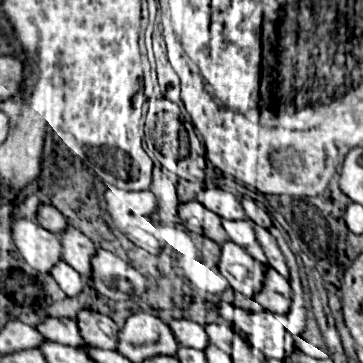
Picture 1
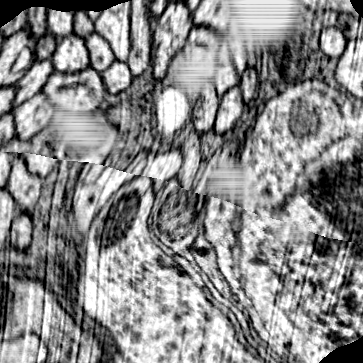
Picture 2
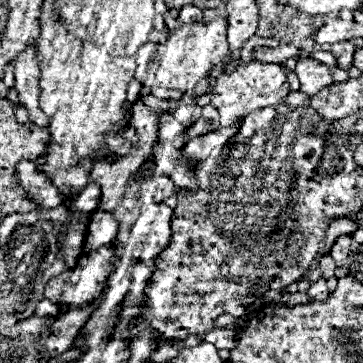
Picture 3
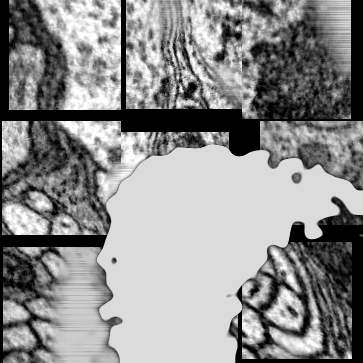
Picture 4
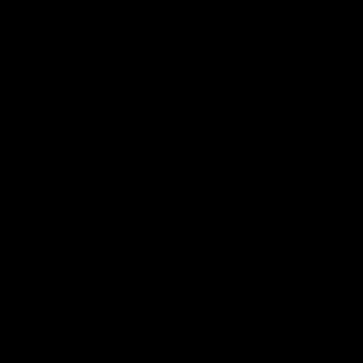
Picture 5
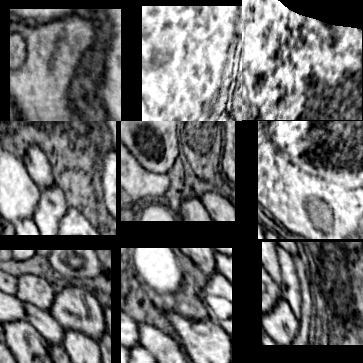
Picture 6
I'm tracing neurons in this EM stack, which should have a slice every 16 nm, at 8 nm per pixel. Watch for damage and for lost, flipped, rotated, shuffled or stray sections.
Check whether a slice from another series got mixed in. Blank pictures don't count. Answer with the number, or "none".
3

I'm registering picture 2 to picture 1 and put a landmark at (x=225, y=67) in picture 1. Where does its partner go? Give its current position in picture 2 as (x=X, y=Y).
(x=267, y=235)

